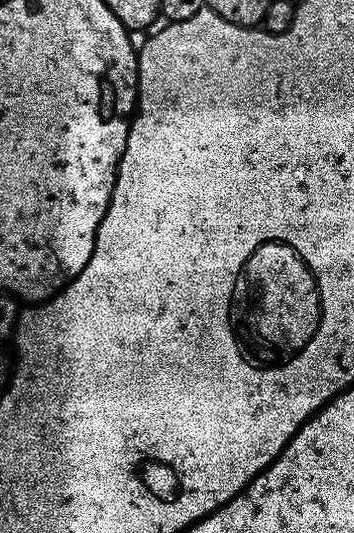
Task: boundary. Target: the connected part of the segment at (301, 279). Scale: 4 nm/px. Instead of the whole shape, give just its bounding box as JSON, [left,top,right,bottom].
[246,243,320,353]

